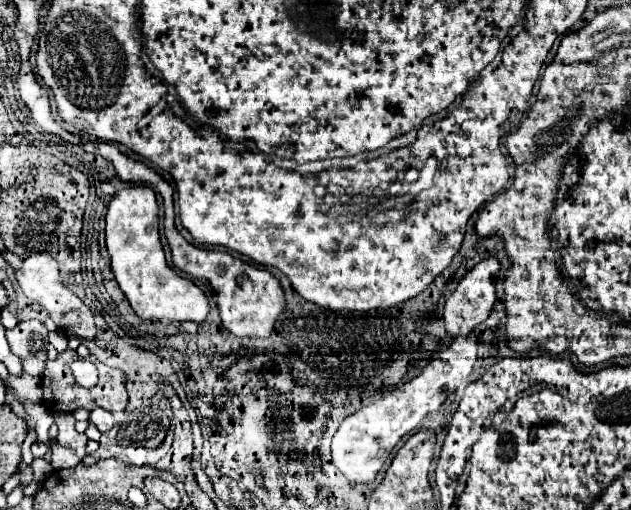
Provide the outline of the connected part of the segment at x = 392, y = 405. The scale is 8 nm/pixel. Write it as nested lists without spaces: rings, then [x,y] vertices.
[[[474,334],[458,340],[454,338],[450,346],[438,354],[436,360],[424,366],[420,376],[388,392],[386,398],[370,406],[364,406],[356,414],[342,420],[332,440],[332,456],[334,456],[336,468],[352,484],[372,482],[402,436],[416,430],[428,412],[440,410],[448,394],[452,394],[458,388],[463,388],[464,392],[468,384],[478,380],[484,374],[485,369],[481,365],[476,365],[476,352],[478,352],[478,340]]]

